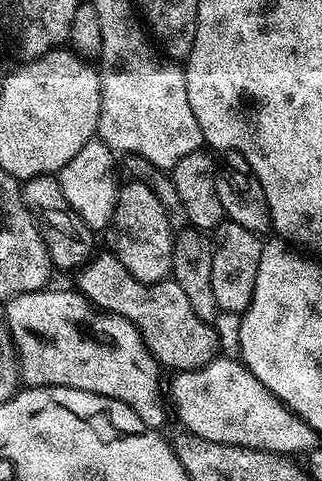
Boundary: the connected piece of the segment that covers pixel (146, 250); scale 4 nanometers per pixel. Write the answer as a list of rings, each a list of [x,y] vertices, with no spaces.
[[[124,181],[120,185],[115,201],[115,215],[110,225],[110,229],[115,230],[113,253],[137,280],[145,283],[161,282],[170,275],[171,253],[175,247],[171,220],[172,215],[167,214],[153,187],[143,182]]]

